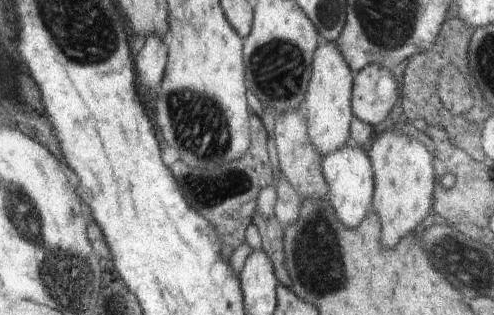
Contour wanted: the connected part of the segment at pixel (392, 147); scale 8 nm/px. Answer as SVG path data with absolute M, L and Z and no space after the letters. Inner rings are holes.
M381 128L369 150L374 171L373 211L382 223L382 247L392 249L412 233L428 215L434 203L435 169L433 155L422 142L414 141L393 128Z

